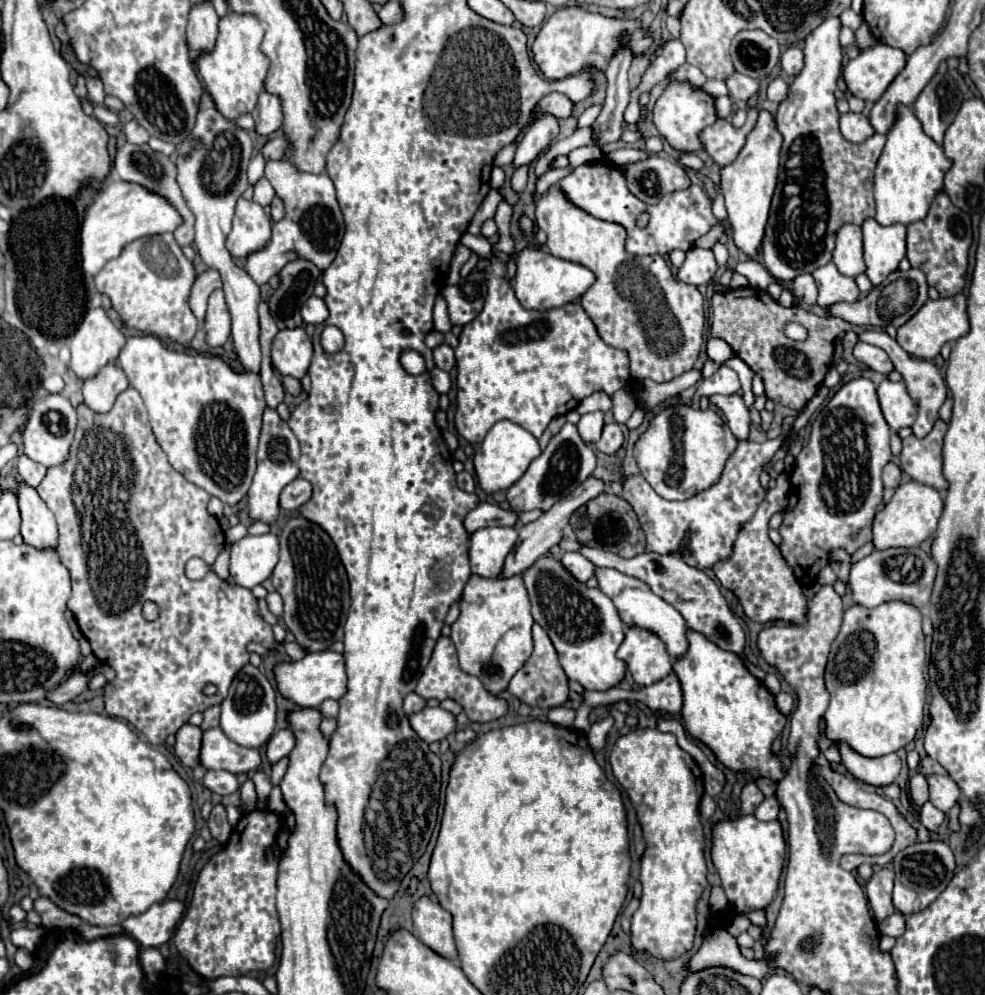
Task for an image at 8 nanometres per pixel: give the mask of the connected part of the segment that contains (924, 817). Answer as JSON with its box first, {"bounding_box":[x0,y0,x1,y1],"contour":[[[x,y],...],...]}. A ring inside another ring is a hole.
{"bounding_box":[920,802,944,830],"contour":[[[926,802],[922,808],[920,808],[920,822],[928,828],[928,830],[936,830],[942,822],[944,822],[944,812],[940,812],[938,808],[934,808],[930,802]]]}

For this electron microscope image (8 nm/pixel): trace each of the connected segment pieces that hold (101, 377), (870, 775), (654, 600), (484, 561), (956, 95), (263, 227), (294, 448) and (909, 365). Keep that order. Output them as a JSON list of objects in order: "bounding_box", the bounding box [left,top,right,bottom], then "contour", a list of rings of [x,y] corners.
[{"bounding_box":[82,364,128,412],"contour":[[[108,364],[102,368],[102,372],[90,380],[84,382],[82,394],[84,394],[84,404],[92,408],[94,412],[110,412],[112,404],[116,402],[116,396],[128,388],[128,378],[120,370],[120,366]]]},{"bounding_box":[838,742,900,786],"contour":[[[840,742],[838,748],[840,748],[842,764],[848,768],[848,772],[854,778],[862,782],[884,786],[884,784],[894,782],[900,772],[900,758],[896,754],[886,754],[880,758],[866,758],[858,754],[856,750],[852,750],[846,742]]]},{"bounding_box":[596,568,688,660],"contour":[[[596,568],[596,578],[598,578],[598,588],[614,602],[614,606],[618,608],[620,618],[626,626],[640,626],[640,628],[648,628],[648,630],[656,632],[662,638],[662,642],[666,644],[672,660],[678,660],[688,650],[686,620],[680,616],[680,612],[672,604],[668,604],[666,600],[656,596],[646,582],[626,576],[612,568]]]},{"bounding_box":[470,528,516,578],"contour":[[[482,528],[470,536],[472,574],[482,578],[498,578],[508,552],[516,544],[516,528]]]},{"bounding_box":[914,74,964,146],"contour":[[[936,74],[914,102],[914,114],[922,124],[924,134],[928,134],[938,146],[942,146],[944,132],[956,118],[960,104],[964,102],[956,82],[950,74]]]},{"bounding_box":[226,198,270,258],"contour":[[[240,198],[236,204],[236,214],[232,222],[232,232],[228,234],[226,248],[234,258],[246,258],[248,254],[260,250],[270,240],[270,220],[264,208],[256,202]]]},{"bounding_box":[248,408,300,524],"contour":[[[266,408],[264,412],[264,424],[260,434],[260,446],[258,446],[258,470],[254,474],[254,482],[248,492],[248,514],[252,520],[260,520],[264,524],[274,524],[280,516],[280,492],[286,484],[290,484],[294,478],[298,478],[300,458],[300,446],[294,436],[294,432],[288,428],[288,424],[278,416],[276,410]]]},{"bounding_box":[858,330,948,438],"contour":[[[866,330],[866,332],[862,332],[858,338],[860,338],[860,342],[878,346],[878,348],[882,348],[882,350],[888,352],[890,360],[894,362],[894,368],[902,374],[902,378],[904,378],[904,382],[906,382],[908,394],[912,396],[912,400],[914,400],[916,406],[918,406],[918,416],[916,416],[916,422],[914,422],[912,430],[914,430],[914,434],[916,434],[918,438],[926,436],[926,434],[932,430],[934,422],[938,420],[938,410],[940,410],[940,406],[944,404],[946,394],[948,394],[948,388],[946,388],[946,382],[944,382],[940,370],[938,370],[930,360],[920,360],[920,358],[914,358],[914,356],[910,356],[908,352],[904,352],[904,350],[900,348],[900,344],[898,344],[894,338],[890,338],[886,332]]]}]

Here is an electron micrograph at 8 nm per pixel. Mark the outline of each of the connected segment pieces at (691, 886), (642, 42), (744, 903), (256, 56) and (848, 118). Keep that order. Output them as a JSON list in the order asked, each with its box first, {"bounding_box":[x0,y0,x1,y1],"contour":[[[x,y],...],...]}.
[{"bounding_box":[610,728,708,960],"contour":[[[656,728],[620,736],[610,752],[610,766],[636,810],[646,840],[638,876],[642,898],[632,918],[632,948],[660,960],[676,960],[694,944],[696,902],[708,884],[704,828],[698,810],[704,794],[702,770],[676,744],[674,734],[664,734]]]},{"bounding_box":[532,8,652,80],"contour":[[[560,8],[538,32],[532,52],[542,74],[548,80],[560,80],[570,74],[582,72],[586,66],[604,70],[608,66],[610,56],[616,52],[620,44],[630,44],[634,54],[644,54],[644,50],[652,44],[652,38],[642,28],[640,20],[618,20],[600,14],[590,14],[582,8]]]},{"bounding_box":[712,816,786,912],"contour":[[[740,816],[736,820],[720,820],[712,824],[712,864],[716,866],[728,902],[736,912],[750,912],[766,908],[778,888],[778,878],[786,858],[786,842],[778,820],[760,822],[754,816]]]},{"bounding_box":[198,12,270,120],"contour":[[[228,12],[220,20],[218,40],[212,52],[200,56],[198,60],[198,74],[208,88],[216,108],[228,120],[236,120],[242,114],[254,110],[258,94],[264,88],[264,78],[270,68],[270,60],[260,52],[264,30],[260,22],[250,14],[236,14]]]},{"bounding_box":[840,112,874,142],"contour":[[[848,112],[840,116],[840,132],[848,142],[864,142],[874,134],[874,128],[864,114]]]}]

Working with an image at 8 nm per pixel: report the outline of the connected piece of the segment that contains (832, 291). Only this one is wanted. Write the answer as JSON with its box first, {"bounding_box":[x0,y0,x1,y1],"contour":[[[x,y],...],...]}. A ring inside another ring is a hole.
{"bounding_box":[812,262,860,310],"contour":[[[828,262],[826,266],[814,270],[812,276],[818,286],[818,306],[822,310],[828,310],[832,304],[838,302],[856,302],[860,296],[854,278],[840,274],[834,262]]]}

